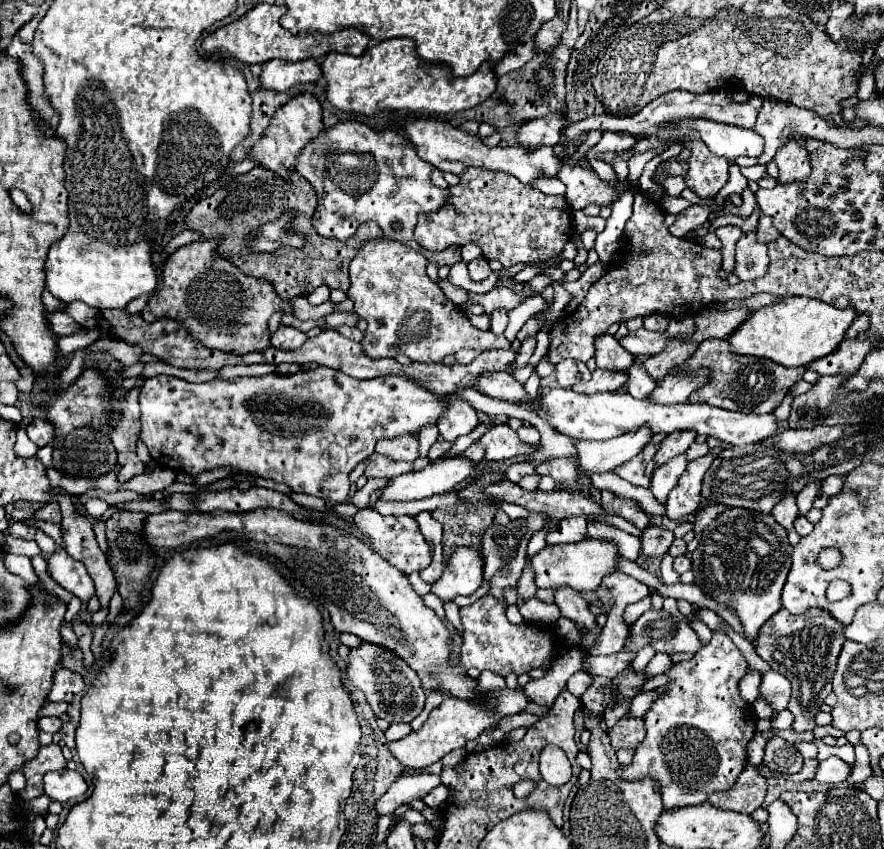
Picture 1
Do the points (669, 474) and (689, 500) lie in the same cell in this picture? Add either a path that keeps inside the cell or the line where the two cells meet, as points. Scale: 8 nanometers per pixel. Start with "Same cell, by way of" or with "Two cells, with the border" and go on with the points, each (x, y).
Two cells, with the border (666, 505), (668, 495), (677, 485), (688, 463)

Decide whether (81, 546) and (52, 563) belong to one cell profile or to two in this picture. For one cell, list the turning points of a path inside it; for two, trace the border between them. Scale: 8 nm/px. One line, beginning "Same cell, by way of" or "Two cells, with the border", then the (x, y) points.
Two cells, with the border (65, 547), (65, 550), (75, 560), (83, 562), (85, 568), (89, 571), (89, 576), (93, 579), (95, 585), (96, 594)

